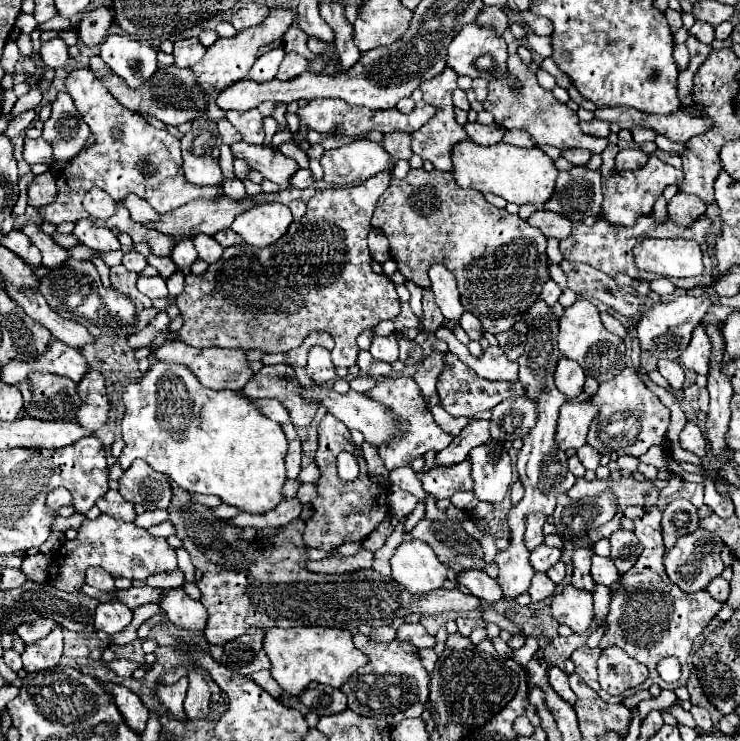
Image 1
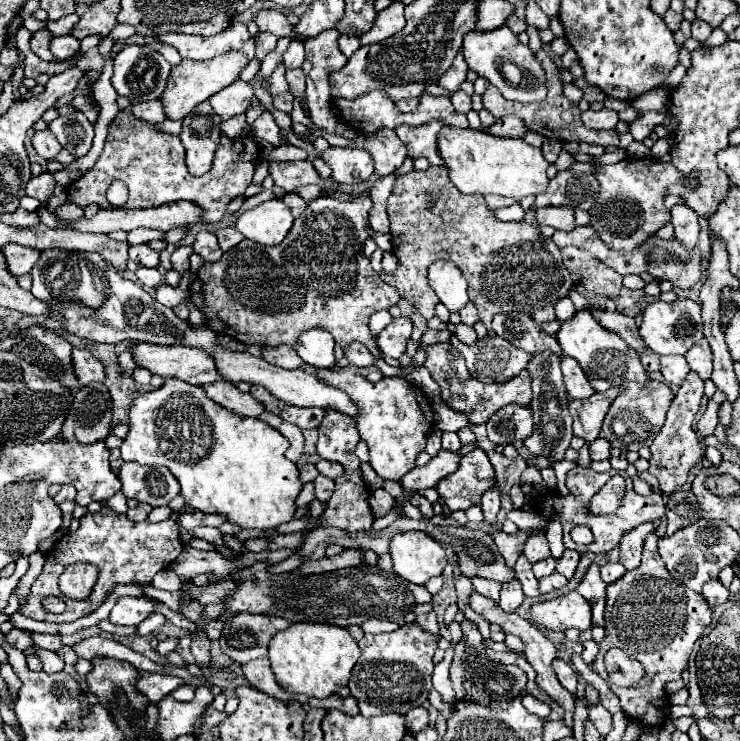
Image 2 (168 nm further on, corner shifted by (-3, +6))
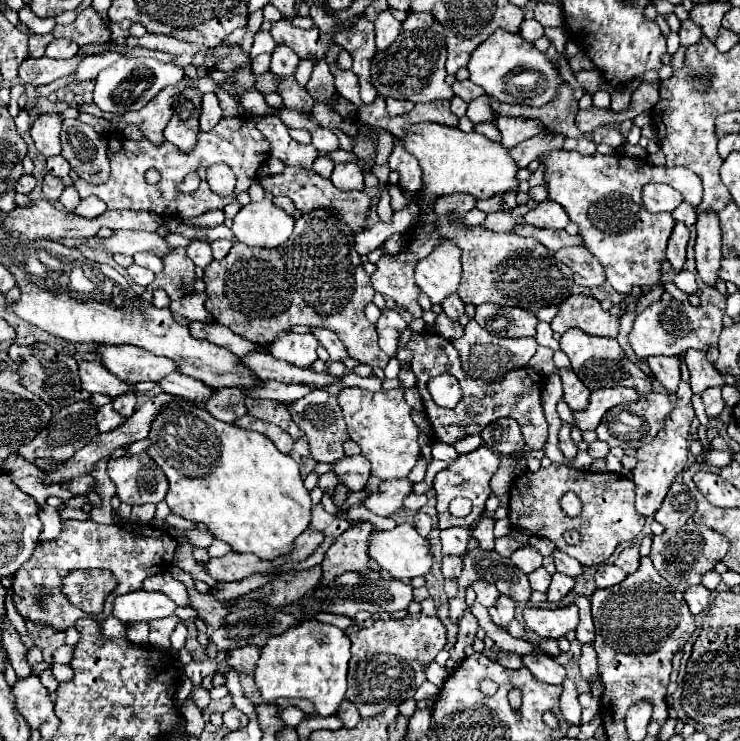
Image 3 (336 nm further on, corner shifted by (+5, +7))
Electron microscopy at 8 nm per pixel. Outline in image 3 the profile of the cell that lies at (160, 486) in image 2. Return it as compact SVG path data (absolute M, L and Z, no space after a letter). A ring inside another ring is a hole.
M146 452L110 460L110 462L108 462L108 476L110 476L110 480L116 484L118 498L120 498L122 502L130 504L130 506L134 506L134 504L146 504L146 502L158 504L158 502L164 500L164 496L166 496L166 492L168 492L166 474L162 472L162 468L160 468Z

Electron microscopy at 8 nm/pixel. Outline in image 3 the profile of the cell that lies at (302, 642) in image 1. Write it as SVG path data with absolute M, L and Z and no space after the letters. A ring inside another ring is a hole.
M302 622L280 636L270 636L262 648L258 668L254 672L260 696L274 704L278 698L306 698L320 716L336 714L346 694L346 672L350 660L348 636L322 622Z

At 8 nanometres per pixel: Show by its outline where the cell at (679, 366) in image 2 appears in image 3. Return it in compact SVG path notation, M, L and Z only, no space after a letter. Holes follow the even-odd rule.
M652 356L646 360L650 370L656 374L658 382L668 390L668 392L676 392L678 384L680 384L680 360L678 356L672 358L664 358L664 356Z

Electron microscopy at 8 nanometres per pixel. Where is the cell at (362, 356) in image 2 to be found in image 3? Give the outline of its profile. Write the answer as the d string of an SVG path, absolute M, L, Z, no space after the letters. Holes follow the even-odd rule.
M310 328L310 330L312 330L312 334L318 338L320 346L326 348L326 352L330 354L332 360L338 362L340 358L346 358L346 356L348 356L348 354L344 352L344 344L340 344L338 336L336 336L332 330L328 330L328 328Z

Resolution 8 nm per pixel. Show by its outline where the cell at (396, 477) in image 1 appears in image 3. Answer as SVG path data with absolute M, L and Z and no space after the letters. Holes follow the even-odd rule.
M416 512L416 514L414 514L414 526L416 526L416 530L418 530L420 536L428 538L428 534L430 534L430 530L432 530L430 516L424 514L424 512Z

